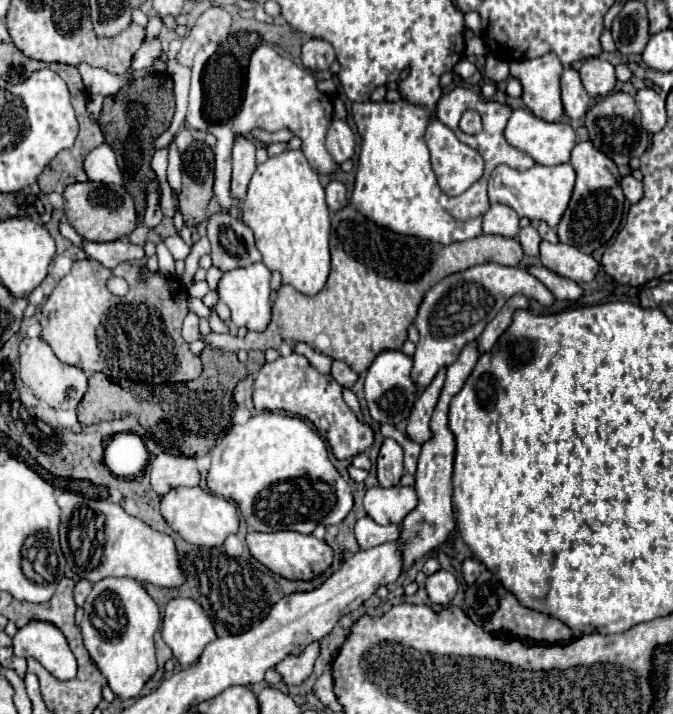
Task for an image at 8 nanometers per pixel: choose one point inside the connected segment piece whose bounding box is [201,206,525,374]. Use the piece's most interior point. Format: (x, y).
(378, 278)

